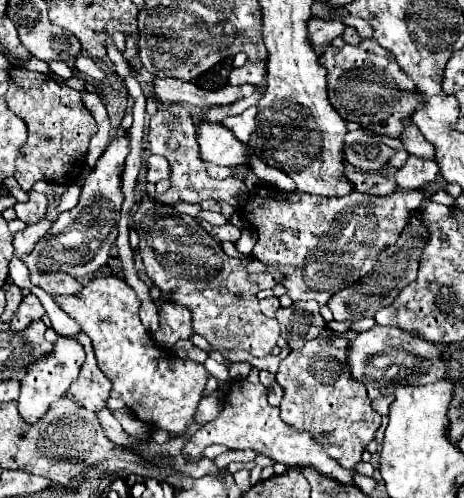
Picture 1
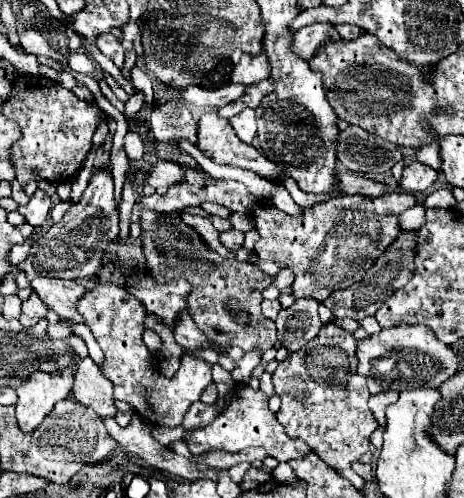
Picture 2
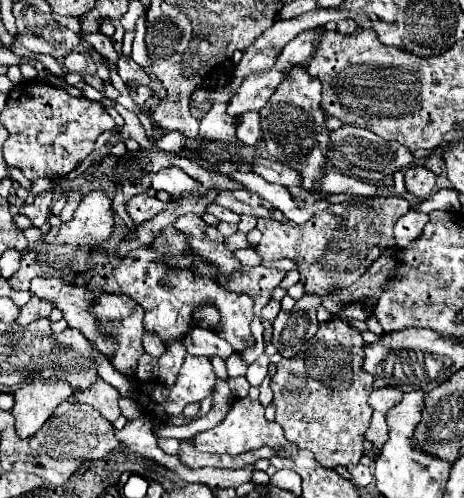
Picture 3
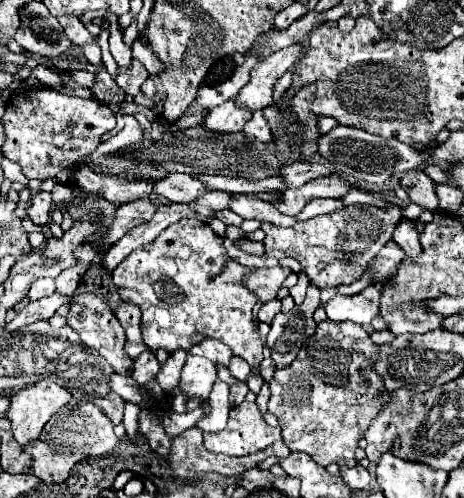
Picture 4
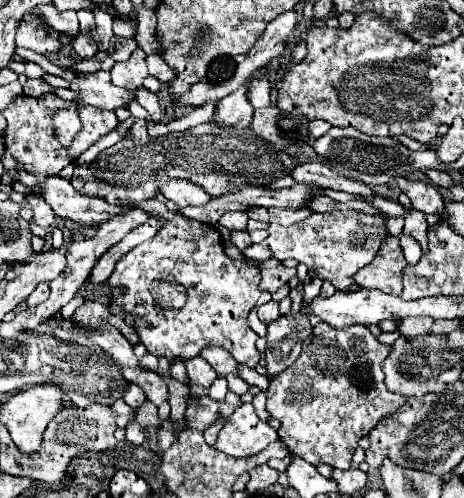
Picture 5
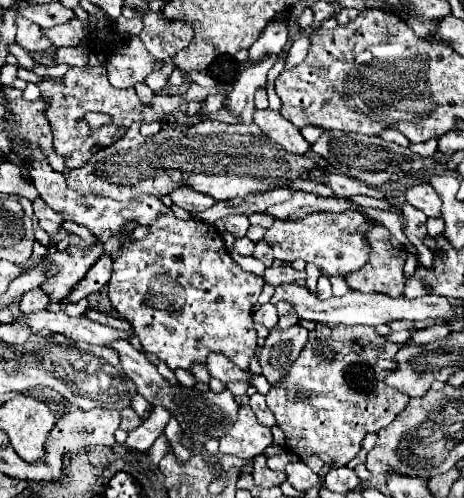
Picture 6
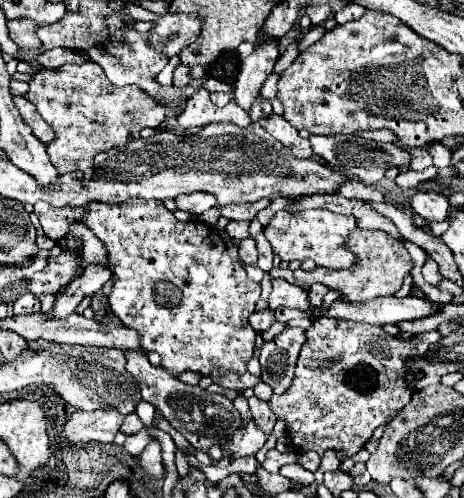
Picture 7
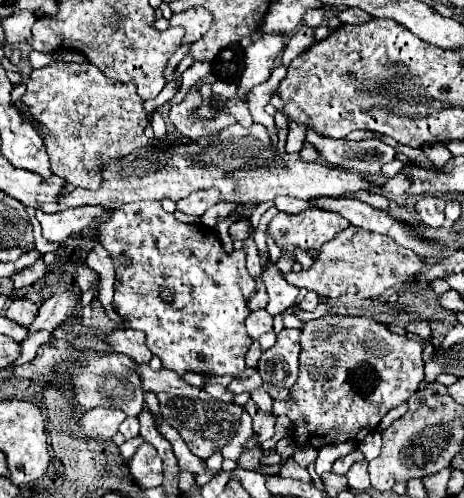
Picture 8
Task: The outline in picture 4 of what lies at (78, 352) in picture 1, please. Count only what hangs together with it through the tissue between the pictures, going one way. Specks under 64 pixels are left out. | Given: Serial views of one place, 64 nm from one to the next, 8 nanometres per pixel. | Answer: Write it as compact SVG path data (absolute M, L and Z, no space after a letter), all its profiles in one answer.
M38 380L36 384L18 390L10 398L10 408L6 412L12 422L14 438L20 444L36 440L50 416L68 404L70 398L72 394L52 380Z

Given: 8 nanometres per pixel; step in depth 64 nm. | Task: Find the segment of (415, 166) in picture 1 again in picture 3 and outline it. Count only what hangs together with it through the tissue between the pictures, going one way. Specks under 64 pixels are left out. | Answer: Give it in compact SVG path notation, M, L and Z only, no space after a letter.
M410 166L404 170L404 182L406 182L406 190L412 192L414 196L428 198L428 194L434 190L436 176L424 166Z

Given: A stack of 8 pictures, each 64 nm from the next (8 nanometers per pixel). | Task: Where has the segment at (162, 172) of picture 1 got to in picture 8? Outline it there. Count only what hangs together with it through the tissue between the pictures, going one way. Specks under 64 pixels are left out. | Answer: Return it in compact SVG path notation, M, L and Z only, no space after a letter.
M200 190L200 192L192 192L190 196L182 198L176 202L176 208L184 214L194 214L194 216L202 216L210 206L214 206L218 202L218 194L216 190Z

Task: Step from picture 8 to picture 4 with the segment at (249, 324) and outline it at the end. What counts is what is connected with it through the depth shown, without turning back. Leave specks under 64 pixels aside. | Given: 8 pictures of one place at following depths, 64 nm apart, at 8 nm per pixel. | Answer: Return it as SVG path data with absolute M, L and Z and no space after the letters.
M270 300L268 304L264 304L264 306L258 310L258 318L260 318L260 322L270 324L278 312L280 312L280 300Z

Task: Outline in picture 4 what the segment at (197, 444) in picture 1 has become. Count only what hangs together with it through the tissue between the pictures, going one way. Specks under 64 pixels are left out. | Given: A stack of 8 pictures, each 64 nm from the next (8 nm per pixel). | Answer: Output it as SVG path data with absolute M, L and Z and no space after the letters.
M242 402L230 411L224 430L204 434L204 448L208 452L244 456L264 450L278 440L282 440L280 426L268 426L256 402Z

